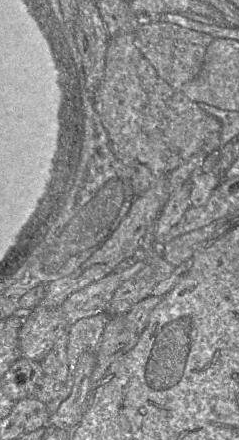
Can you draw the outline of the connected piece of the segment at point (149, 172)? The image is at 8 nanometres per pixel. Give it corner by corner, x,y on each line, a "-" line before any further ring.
127,33
116,37
111,37
108,45
107,56
105,61
105,75
103,80
95,93
95,108
105,129
108,132
111,148
117,158
121,160
125,165
129,166
133,170
133,188
136,197
145,193
158,179
167,176
170,172
175,170
177,167
187,162
193,155
197,153
210,154
220,147
220,136
222,130
222,124
220,120
211,114
201,109
198,103
189,99
179,89
175,89
170,86
165,80
163,80
151,65
151,63
144,57
137,43
137,35
134,33

